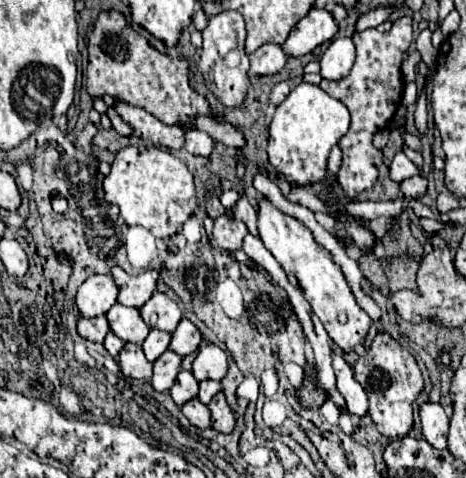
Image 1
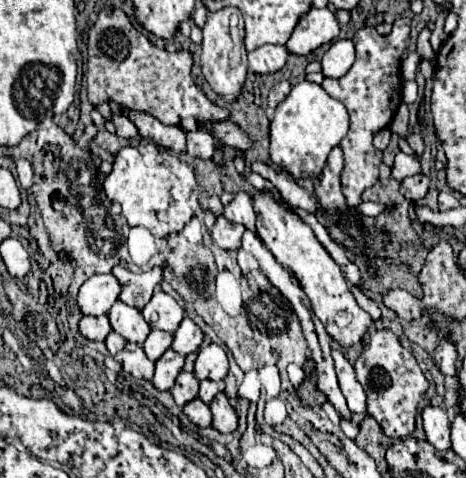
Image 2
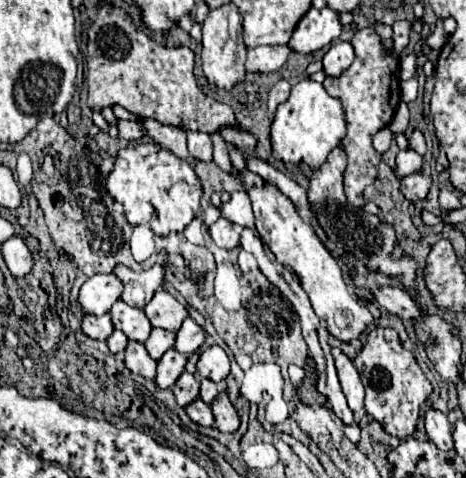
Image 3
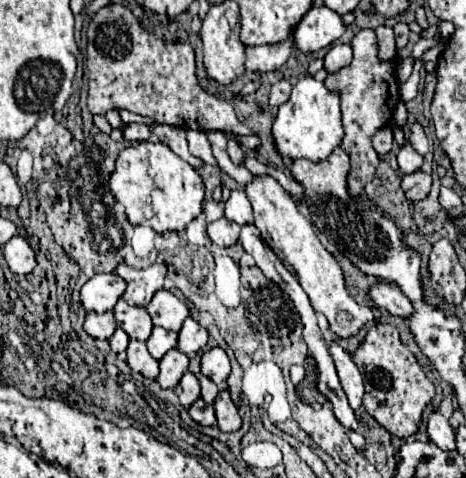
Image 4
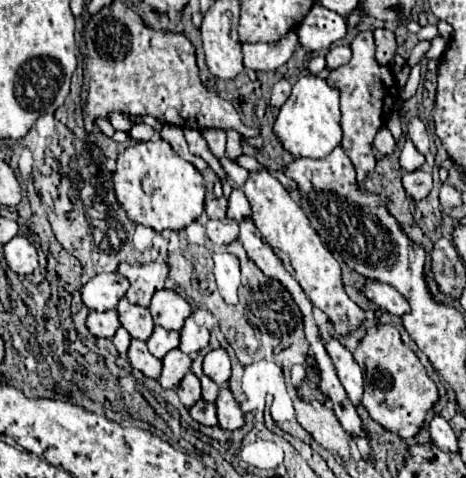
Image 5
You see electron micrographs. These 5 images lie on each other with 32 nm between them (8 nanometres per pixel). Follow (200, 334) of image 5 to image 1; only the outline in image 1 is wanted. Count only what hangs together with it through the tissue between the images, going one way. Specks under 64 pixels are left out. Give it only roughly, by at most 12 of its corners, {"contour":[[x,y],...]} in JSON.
{"contour":[[188,318],[172,332],[168,350],[186,356],[198,350],[202,334]]}

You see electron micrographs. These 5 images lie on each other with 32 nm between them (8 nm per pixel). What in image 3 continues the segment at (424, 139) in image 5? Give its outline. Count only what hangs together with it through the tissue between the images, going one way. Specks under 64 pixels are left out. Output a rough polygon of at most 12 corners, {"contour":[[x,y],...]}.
{"contour":[[420,130],[410,134],[408,144],[420,156],[426,152],[426,142]]}

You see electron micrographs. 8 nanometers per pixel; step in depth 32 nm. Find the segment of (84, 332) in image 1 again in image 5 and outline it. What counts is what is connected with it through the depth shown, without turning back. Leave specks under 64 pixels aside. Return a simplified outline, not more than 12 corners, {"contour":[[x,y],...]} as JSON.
{"contour":[[90,312],[86,328],[96,338],[112,338],[120,328],[116,312]]}

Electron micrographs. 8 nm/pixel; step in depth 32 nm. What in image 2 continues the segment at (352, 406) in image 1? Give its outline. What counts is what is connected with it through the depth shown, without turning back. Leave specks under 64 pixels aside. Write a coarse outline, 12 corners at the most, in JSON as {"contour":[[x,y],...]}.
{"contour":[[332,350],[338,386],[350,412],[366,412],[366,394],[352,364]]}

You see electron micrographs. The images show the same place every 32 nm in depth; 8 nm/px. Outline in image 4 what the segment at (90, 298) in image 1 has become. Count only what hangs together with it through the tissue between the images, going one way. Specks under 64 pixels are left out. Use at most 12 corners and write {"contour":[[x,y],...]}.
{"contour":[[96,274],[80,290],[86,312],[108,312],[126,284]]}

